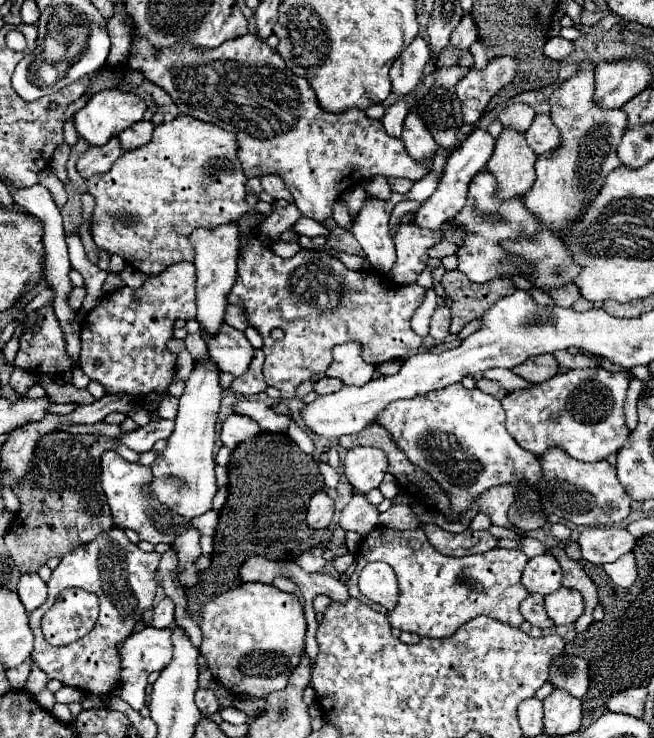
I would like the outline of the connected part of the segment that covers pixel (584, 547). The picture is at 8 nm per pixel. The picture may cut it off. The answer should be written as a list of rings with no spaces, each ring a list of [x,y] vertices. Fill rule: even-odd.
[[[587,528],[579,536],[583,558],[591,564],[607,564],[619,560],[635,546],[635,536],[625,528]]]

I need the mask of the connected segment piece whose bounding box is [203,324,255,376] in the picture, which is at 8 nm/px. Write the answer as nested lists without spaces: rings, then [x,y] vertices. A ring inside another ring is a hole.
[[[223,324],[221,332],[217,336],[205,336],[209,344],[209,354],[213,360],[217,360],[221,372],[231,372],[233,376],[241,376],[253,358],[253,346],[245,338],[243,332]]]

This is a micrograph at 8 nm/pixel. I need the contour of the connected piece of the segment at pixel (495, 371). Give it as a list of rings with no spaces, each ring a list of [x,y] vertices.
[[[491,368],[491,370],[485,370],[485,372],[483,372],[483,378],[501,382],[503,388],[507,388],[509,392],[515,392],[515,390],[519,390],[519,388],[527,388],[527,386],[529,386],[529,382],[521,380],[517,374],[513,374],[513,372],[507,370],[507,368]]]

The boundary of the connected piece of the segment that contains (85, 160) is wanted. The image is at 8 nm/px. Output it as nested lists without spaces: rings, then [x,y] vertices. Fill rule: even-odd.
[[[113,138],[109,140],[105,146],[91,146],[77,162],[77,172],[81,174],[81,178],[89,178],[93,174],[103,174],[107,172],[113,162],[123,154],[119,140]]]

